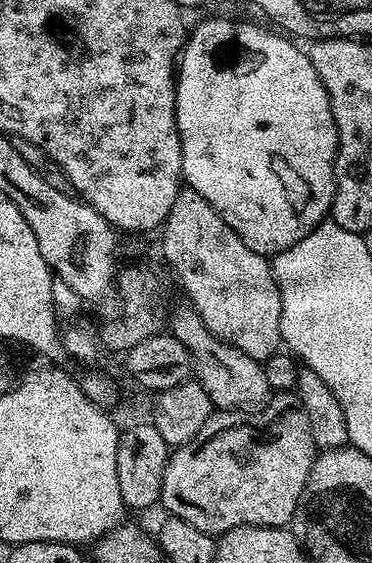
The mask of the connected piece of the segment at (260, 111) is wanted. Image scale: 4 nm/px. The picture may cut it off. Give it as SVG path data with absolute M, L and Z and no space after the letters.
M202 19L195 27L193 24L176 68L176 113L178 132L182 138L182 177L185 186L200 193L200 197L204 197L204 201L208 201L208 205L212 205L212 209L228 221L248 249L267 257L279 255L284 249L296 245L296 241L304 238L329 216L334 200L334 159L338 156L338 130L332 117L330 98L320 81L320 73L312 69L309 54L303 48L301 51L293 38L274 31L258 23L245 23L242 19Z

